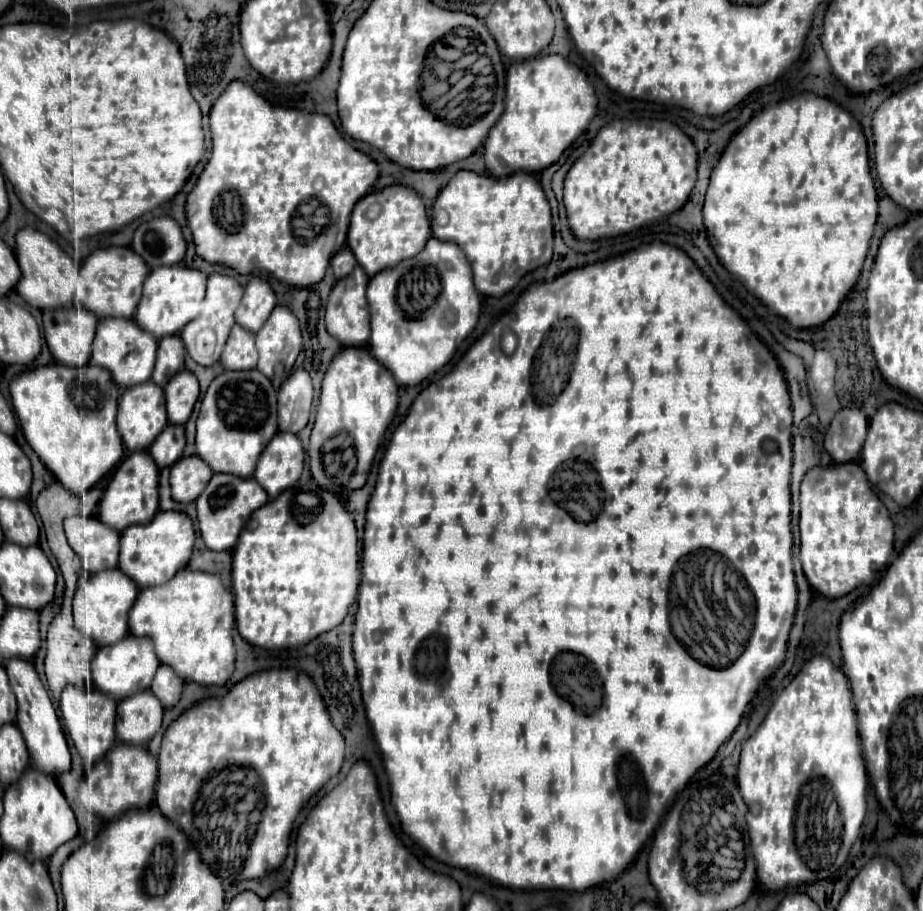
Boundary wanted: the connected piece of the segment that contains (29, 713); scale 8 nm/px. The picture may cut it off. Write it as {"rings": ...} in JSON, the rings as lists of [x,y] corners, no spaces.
{"rings":[[[19,658],[7,660],[5,670],[9,676],[11,688],[17,696],[17,704],[19,704],[17,726],[19,726],[19,730],[27,742],[33,766],[39,768],[41,772],[49,774],[49,776],[57,776],[59,772],[69,770],[71,768],[71,756],[69,756],[67,740],[65,740],[65,734],[59,726],[59,718],[57,718],[57,712],[55,712],[53,702],[49,698],[49,692],[43,686],[33,662],[31,660],[19,660]]]}

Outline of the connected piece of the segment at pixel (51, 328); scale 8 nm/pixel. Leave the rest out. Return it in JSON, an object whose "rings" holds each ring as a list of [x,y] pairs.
{"rings":[[[79,306],[57,312],[47,310],[43,312],[43,328],[47,346],[57,362],[77,368],[89,362],[97,316]]]}

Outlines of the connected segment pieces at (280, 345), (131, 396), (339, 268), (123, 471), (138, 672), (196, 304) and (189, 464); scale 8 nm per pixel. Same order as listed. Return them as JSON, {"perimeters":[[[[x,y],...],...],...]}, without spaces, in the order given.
{"perimeters":[[[[275,306],[271,320],[257,332],[257,370],[267,378],[273,378],[279,368],[289,374],[301,352],[301,328],[299,320],[287,306]]],[[[137,384],[135,388],[127,388],[119,400],[119,414],[117,414],[117,428],[123,438],[123,444],[129,450],[149,450],[151,442],[157,434],[167,426],[167,412],[163,408],[163,388],[157,384]]],[[[343,246],[333,258],[331,258],[331,268],[335,272],[335,278],[343,278],[343,276],[349,276],[353,272],[353,266],[355,266],[355,256],[351,256],[351,248]]],[[[131,452],[115,470],[109,486],[103,492],[103,498],[99,502],[99,520],[113,526],[115,530],[123,530],[131,524],[145,524],[149,522],[157,510],[159,510],[159,468],[155,460],[147,452]]],[[[131,634],[119,640],[119,644],[109,644],[99,648],[95,660],[91,662],[95,688],[107,692],[115,700],[123,700],[131,694],[149,688],[157,672],[157,666],[159,666],[159,658],[155,656],[155,644],[151,644],[151,640],[139,640],[139,636],[131,636]]],[[[181,264],[153,268],[143,284],[143,296],[137,306],[135,322],[151,332],[155,338],[163,338],[169,334],[179,334],[183,326],[201,314],[201,304],[205,298],[207,274],[195,268],[187,268]]],[[[187,456],[171,466],[171,496],[177,502],[195,500],[207,486],[213,470],[199,456]]]]}

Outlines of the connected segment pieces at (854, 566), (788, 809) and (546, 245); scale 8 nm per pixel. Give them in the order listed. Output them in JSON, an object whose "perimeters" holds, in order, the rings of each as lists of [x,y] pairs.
{"perimeters":[[[[857,460],[807,470],[799,504],[799,556],[803,572],[817,592],[839,598],[861,584],[875,584],[881,578],[893,554],[893,520]]],[[[827,656],[809,658],[797,676],[777,694],[759,728],[745,740],[737,768],[737,784],[747,804],[747,826],[757,878],[767,890],[831,876],[857,840],[867,802],[867,770],[855,724],[855,708],[847,676]]],[[[459,170],[435,198],[431,214],[433,236],[439,240],[453,240],[465,252],[473,270],[475,288],[485,296],[503,296],[525,272],[547,264],[553,256],[551,206],[541,182],[529,172],[515,172],[515,176],[495,180],[491,176]]]]}

